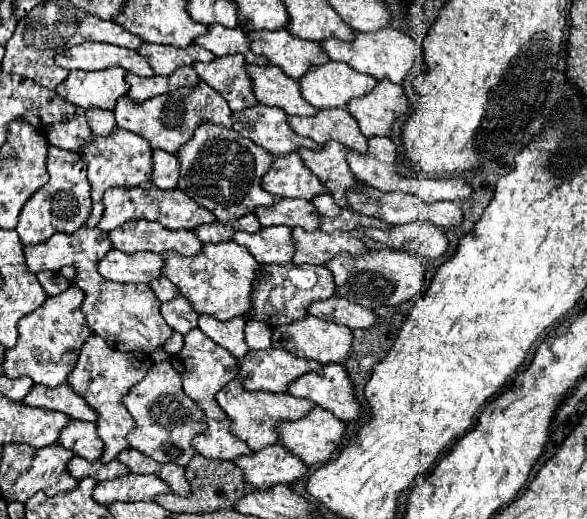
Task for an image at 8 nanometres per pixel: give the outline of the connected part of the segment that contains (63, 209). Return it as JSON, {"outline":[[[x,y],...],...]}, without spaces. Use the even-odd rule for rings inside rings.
{"outline":[[[50,147],[46,167],[50,181],[26,201],[18,217],[16,231],[24,245],[42,243],[58,231],[74,233],[84,225],[90,215],[90,183],[86,179],[86,163],[80,159],[80,155],[76,151],[62,151],[60,147]],[[54,205],[58,205],[58,215],[54,213]]]}

